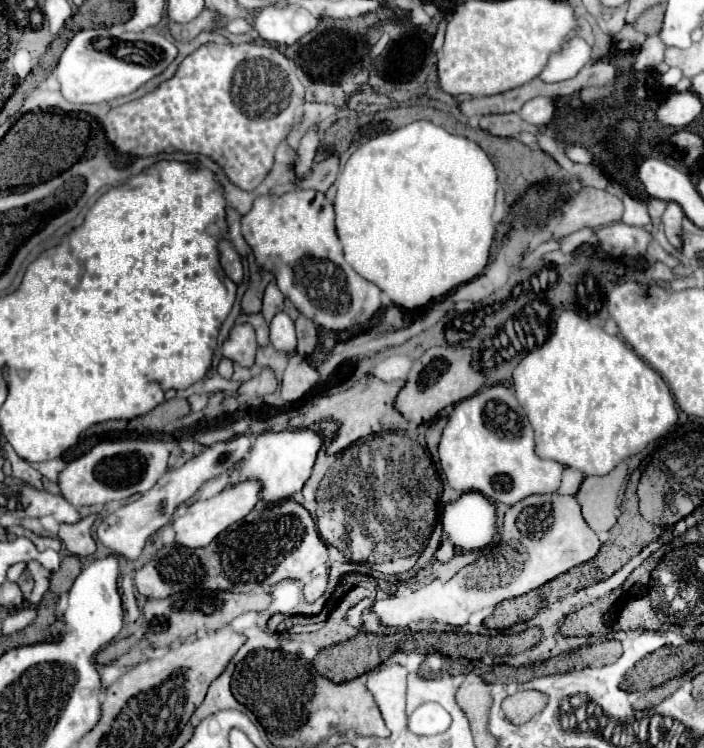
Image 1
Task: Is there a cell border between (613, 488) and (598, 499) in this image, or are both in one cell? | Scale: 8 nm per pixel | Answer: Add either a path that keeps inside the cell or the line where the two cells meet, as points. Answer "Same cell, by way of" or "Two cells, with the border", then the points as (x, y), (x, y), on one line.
Same cell, by way of (605, 495)

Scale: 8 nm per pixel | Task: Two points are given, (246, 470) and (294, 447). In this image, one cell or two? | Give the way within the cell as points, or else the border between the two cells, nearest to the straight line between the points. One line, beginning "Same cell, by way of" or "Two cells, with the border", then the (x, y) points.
Same cell, by way of (270, 465)

